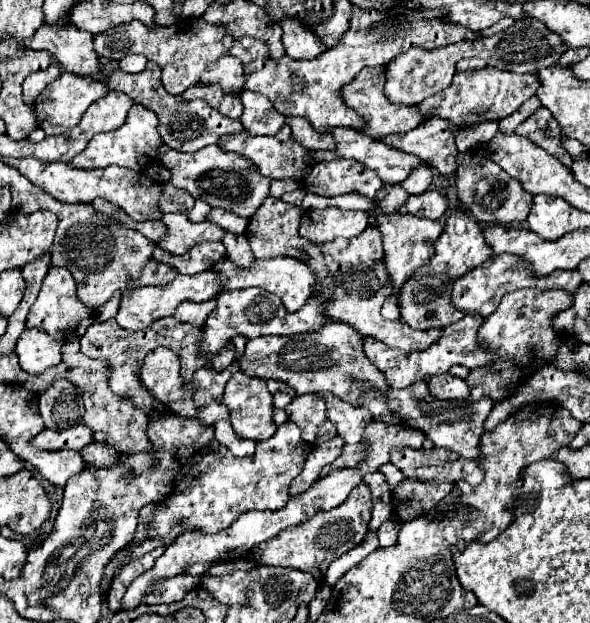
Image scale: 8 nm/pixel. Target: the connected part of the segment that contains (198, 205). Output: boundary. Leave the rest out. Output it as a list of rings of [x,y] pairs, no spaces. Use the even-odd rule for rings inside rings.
[[[196,200],[194,207],[188,212],[187,216],[192,222],[199,223],[206,219],[210,210],[211,207],[205,201]]]

